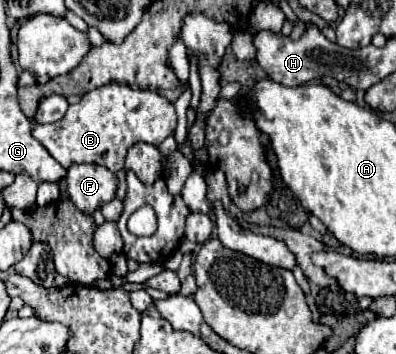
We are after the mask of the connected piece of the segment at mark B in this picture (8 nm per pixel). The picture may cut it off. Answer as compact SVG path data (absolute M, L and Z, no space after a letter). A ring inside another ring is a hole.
M106 84L82 96L78 104L72 104L66 116L54 124L36 124L32 136L60 162L66 170L72 164L102 164L116 172L124 168L126 150L138 142L160 146L164 138L176 130L176 110L166 98L150 90L130 90L128 86Z

